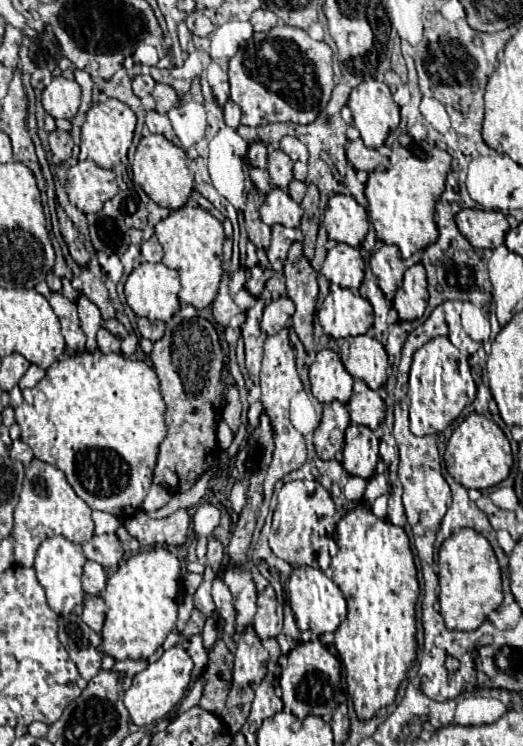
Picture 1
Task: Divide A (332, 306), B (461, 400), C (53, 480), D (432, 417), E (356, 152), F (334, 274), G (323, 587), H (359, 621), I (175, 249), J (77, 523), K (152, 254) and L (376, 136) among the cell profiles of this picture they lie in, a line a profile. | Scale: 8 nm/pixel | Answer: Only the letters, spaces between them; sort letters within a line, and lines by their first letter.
A
B D
C J
E
F
G
H
I
K
L

